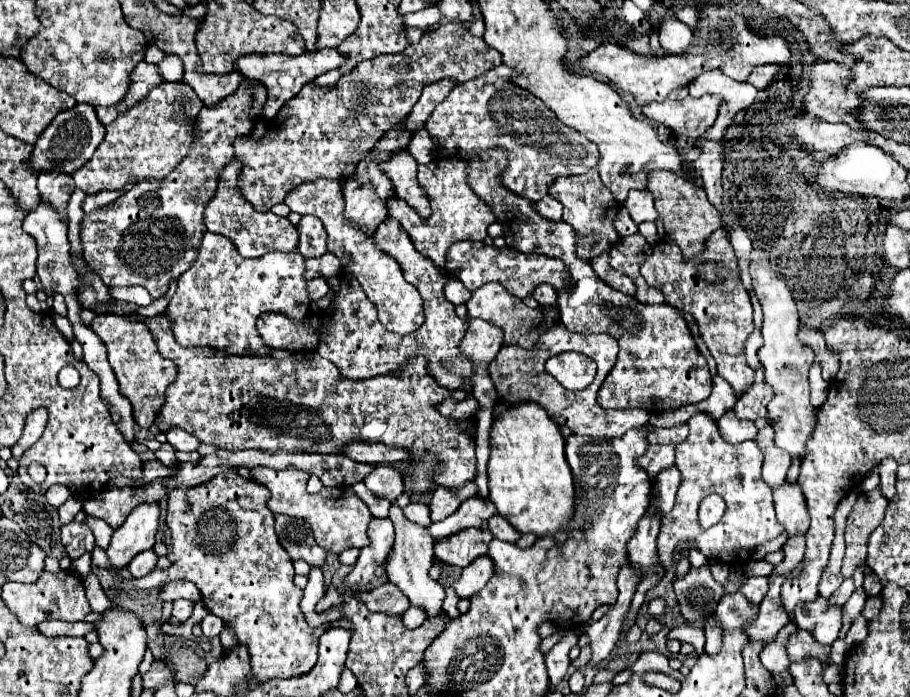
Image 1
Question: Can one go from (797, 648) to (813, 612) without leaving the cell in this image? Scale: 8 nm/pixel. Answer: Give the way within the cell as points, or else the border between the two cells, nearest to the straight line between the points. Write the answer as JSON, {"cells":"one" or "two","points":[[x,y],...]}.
{"cells":"two","points":[[799,629],[804,629],[805,631],[809,631],[809,633],[812,633],[813,637],[822,645],[831,646]]}

